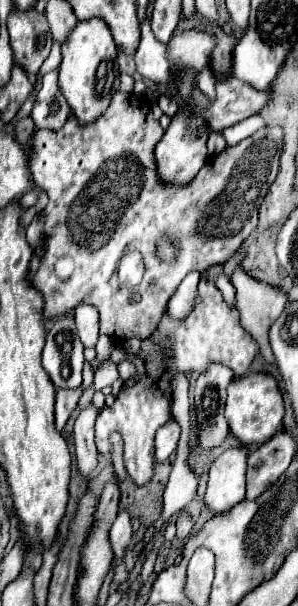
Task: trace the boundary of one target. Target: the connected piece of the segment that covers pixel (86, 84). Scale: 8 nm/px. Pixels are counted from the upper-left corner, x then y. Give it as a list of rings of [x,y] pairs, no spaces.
[[[104,20],[78,22],[76,28],[68,34],[68,38],[62,42],[60,88],[80,124],[94,122],[108,108],[112,96],[118,92],[120,72],[116,52],[118,48]]]

